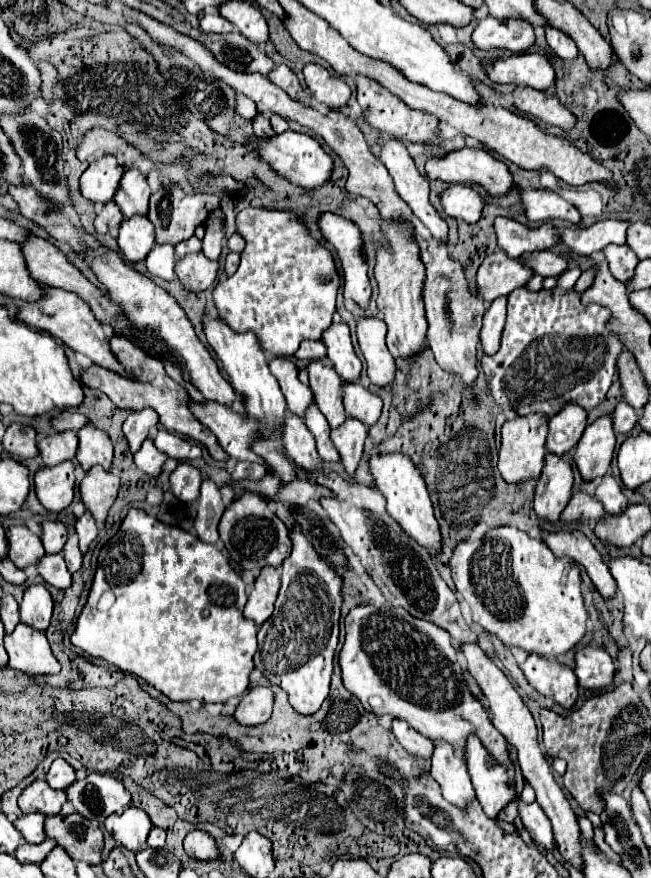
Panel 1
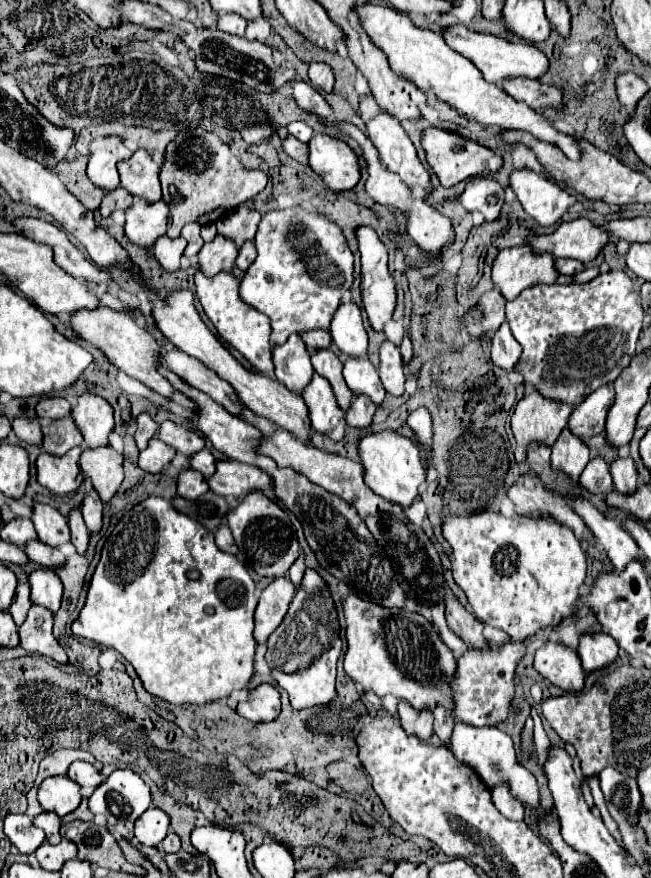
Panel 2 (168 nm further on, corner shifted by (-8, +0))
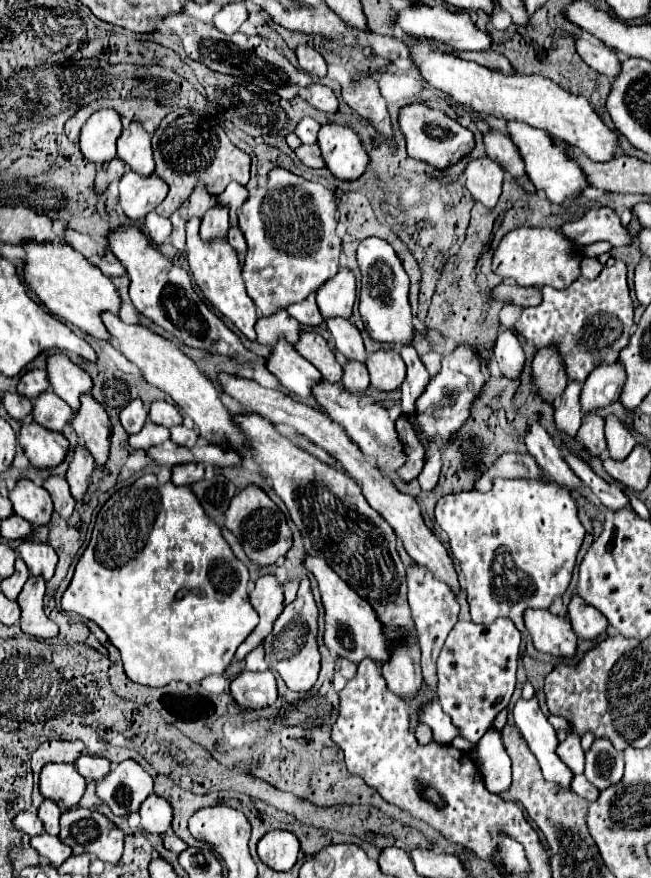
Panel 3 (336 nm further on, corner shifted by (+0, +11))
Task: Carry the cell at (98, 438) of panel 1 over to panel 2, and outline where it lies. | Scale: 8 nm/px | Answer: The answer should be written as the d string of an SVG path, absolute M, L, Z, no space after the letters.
M81 394L73 404L71 418L85 438L85 446L97 448L107 444L107 436L113 430L113 408L97 394Z

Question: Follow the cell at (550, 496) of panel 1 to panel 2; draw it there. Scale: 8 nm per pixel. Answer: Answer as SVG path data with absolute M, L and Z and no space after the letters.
M565 428L557 442L553 444L551 466L555 470L563 470L571 480L577 480L583 468L589 462L589 448L579 436L571 436L571 430Z

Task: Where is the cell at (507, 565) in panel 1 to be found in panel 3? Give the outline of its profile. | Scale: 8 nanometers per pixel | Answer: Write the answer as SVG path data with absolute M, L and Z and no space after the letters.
M497 479L493 489L487 491L487 493L463 491L463 493L445 495L435 505L435 521L447 533L449 545L451 545L451 557L459 563L459 569L465 575L465 593L467 593L467 601L469 601L469 607L471 607L473 623L485 625L485 623L495 621L497 617L509 617L523 633L525 633L525 625L523 625L525 611L527 609L549 609L551 603L557 597L561 597L565 593L565 589L569 587L569 581L571 581L571 575L573 575L573 567L575 567L575 561L577 561L577 553L579 553L579 547L583 543L583 537L585 537L585 529L583 529L583 525L577 519L577 505L575 505L573 497L569 495L569 491L565 487L553 485L551 481L543 485L543 483L533 481L533 479Z

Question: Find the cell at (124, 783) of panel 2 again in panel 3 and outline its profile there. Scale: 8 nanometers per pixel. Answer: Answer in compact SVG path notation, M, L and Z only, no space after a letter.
M121 761L97 783L95 795L111 809L113 815L129 815L139 811L141 803L153 791L153 779L145 769L133 761Z

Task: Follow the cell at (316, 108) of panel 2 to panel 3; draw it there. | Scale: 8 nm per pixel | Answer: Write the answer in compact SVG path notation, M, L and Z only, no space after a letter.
M311 83L309 87L305 87L305 93L307 93L307 103L313 105L315 109L319 111L325 111L325 113L335 113L337 111L337 97L335 93L325 87L325 85L319 85L319 83Z

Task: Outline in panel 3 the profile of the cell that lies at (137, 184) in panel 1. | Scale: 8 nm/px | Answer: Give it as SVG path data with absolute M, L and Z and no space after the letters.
M131 123L123 129L117 141L117 159L121 159L125 167L137 175L149 177L153 173L155 163L151 157L151 137L145 129L141 129L141 125Z

